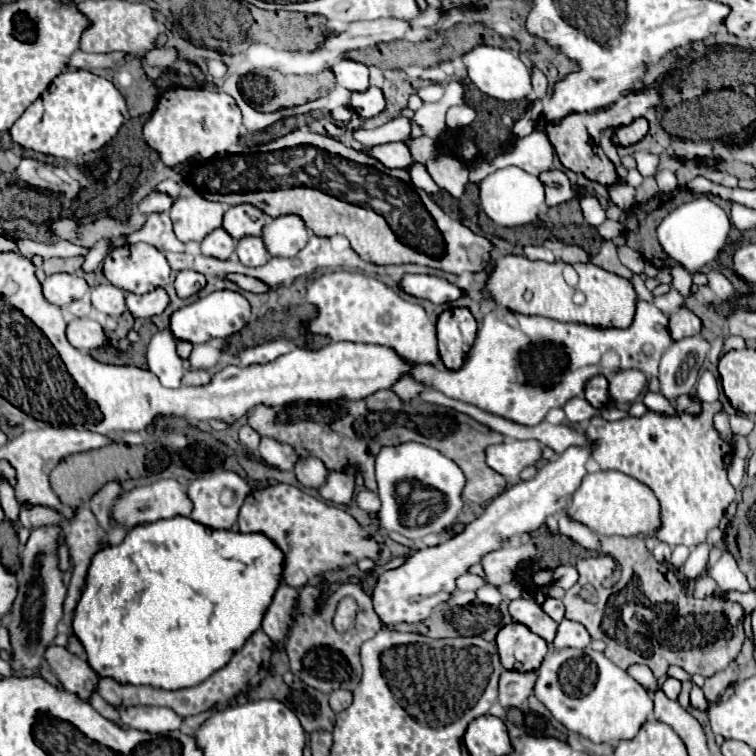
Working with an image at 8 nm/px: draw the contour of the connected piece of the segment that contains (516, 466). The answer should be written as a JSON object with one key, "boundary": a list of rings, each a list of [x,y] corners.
{"boundary":[[[508,440],[486,448],[486,464],[504,478],[518,474],[540,460],[540,444],[536,440]]]}

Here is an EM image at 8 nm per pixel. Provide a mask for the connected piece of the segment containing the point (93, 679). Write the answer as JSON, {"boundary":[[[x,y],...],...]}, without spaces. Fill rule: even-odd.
{"boundary":[[[50,646],[46,650],[46,660],[66,692],[76,694],[84,702],[90,702],[92,694],[98,688],[98,674],[82,656],[76,656],[60,646]]]}

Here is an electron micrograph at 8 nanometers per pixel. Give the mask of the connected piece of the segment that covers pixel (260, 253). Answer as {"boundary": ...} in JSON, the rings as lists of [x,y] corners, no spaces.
{"boundary":[[[254,236],[242,238],[236,246],[236,254],[244,266],[264,266],[270,260],[262,238],[254,238]]]}

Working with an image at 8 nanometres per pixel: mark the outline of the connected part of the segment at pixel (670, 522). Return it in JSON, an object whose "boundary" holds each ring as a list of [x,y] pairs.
{"boundary":[[[720,402],[702,404],[702,414],[698,418],[690,414],[662,416],[656,412],[648,412],[642,418],[628,416],[626,420],[608,422],[602,416],[594,416],[584,430],[588,444],[592,444],[592,458],[600,464],[602,470],[620,470],[646,484],[654,492],[660,502],[660,528],[652,536],[670,546],[684,544],[688,548],[694,548],[702,544],[708,530],[718,526],[726,508],[734,502],[734,488],[726,478],[726,468],[732,458],[732,446],[724,442],[712,426],[712,416],[718,410],[722,410]]]}

